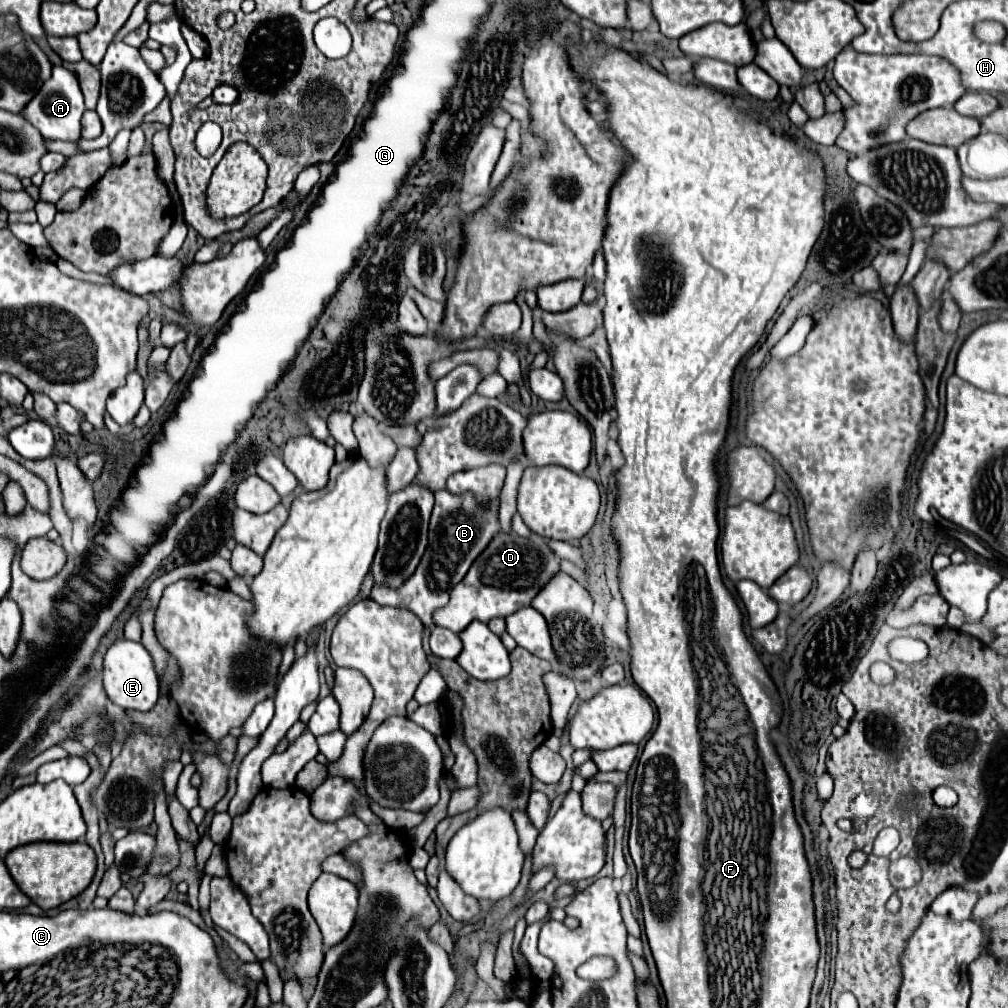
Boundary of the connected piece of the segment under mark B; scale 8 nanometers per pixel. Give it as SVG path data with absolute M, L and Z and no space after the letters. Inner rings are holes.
M441 490L439 494L435 494L435 508L429 526L429 546L419 562L419 568L399 590L373 586L371 598L383 606L407 608L427 628L435 628L435 610L443 608L449 602L451 588L465 578L469 566L487 548L487 542L493 538L495 532L499 532L497 514L483 514L483 510L475 510L475 502L471 502L471 498L459 500L453 494L447 494L447 490Z

